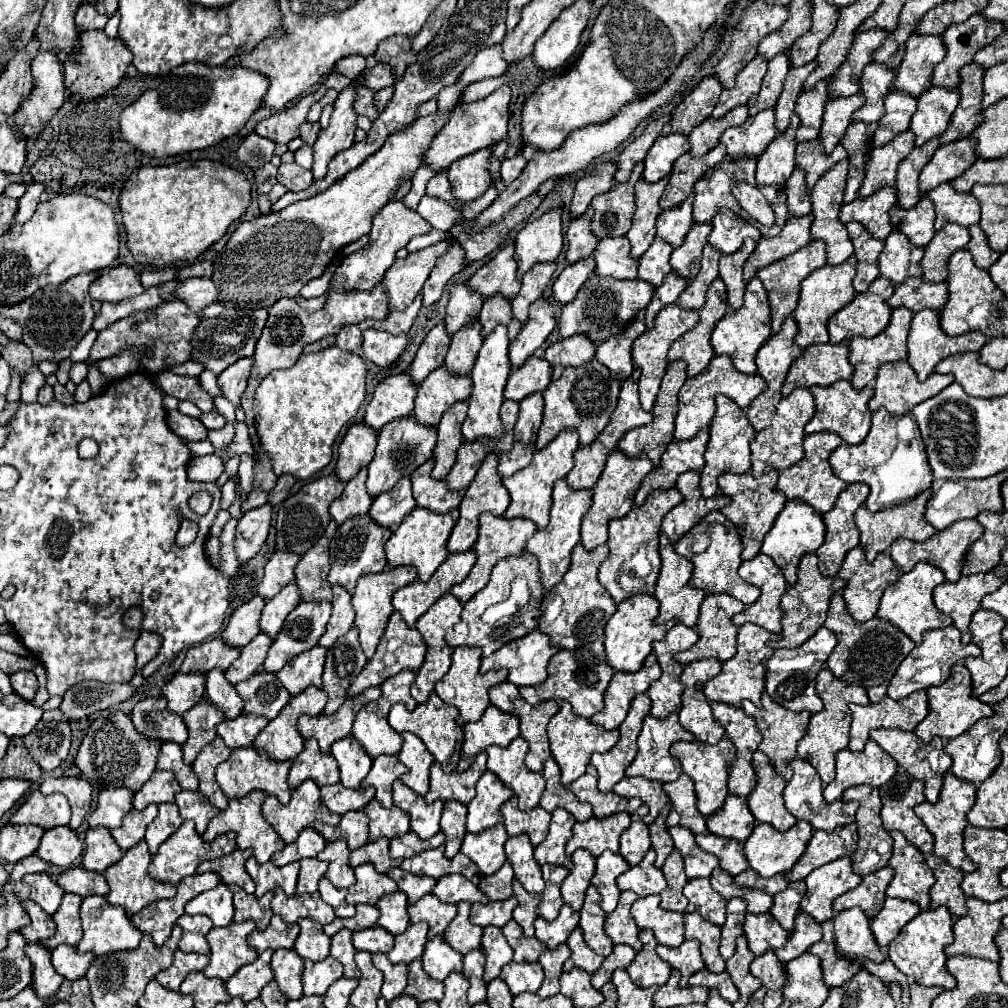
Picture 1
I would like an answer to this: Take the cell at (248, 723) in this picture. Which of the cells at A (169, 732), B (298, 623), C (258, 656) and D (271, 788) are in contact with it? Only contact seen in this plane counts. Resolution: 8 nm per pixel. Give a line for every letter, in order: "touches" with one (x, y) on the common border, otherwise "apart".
A: apart
B: apart
C: apart
D: touches (242, 747)

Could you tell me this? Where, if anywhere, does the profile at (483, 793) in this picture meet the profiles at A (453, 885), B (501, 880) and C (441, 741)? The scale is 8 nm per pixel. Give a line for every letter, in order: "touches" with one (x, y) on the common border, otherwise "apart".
A: apart
B: apart
C: apart

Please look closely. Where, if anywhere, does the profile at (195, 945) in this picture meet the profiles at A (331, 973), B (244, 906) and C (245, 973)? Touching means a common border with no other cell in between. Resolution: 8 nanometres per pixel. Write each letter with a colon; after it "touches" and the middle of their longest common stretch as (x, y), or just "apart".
A: apart
B: apart
C: apart

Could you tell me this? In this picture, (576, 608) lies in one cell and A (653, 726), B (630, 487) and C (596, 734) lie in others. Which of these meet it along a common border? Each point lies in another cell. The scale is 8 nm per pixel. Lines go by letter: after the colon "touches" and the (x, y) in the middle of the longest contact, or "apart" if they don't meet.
A: apart
B: touches (593, 548)
C: apart

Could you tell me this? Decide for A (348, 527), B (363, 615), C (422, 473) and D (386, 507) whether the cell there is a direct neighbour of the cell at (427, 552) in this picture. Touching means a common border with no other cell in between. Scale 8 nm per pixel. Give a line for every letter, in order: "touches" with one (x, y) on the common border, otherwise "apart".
A: touches (384, 547)
B: touches (406, 565)
C: touches (436, 511)
D: touches (404, 517)

